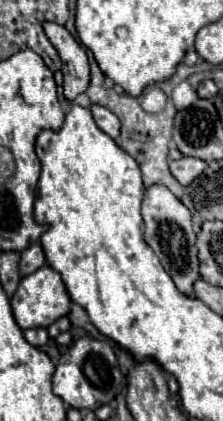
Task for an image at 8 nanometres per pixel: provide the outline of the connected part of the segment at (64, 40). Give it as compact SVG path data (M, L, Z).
M44 21L44 33L58 51L62 59L62 73L64 73L64 95L72 101L76 95L84 93L90 81L90 65L84 47L68 33L66 27Z

